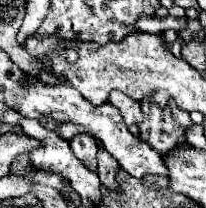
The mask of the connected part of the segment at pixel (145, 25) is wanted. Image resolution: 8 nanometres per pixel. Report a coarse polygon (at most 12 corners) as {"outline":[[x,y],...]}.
{"outline":[[141,16],[139,32],[161,34],[167,28],[181,32],[187,18]]}

